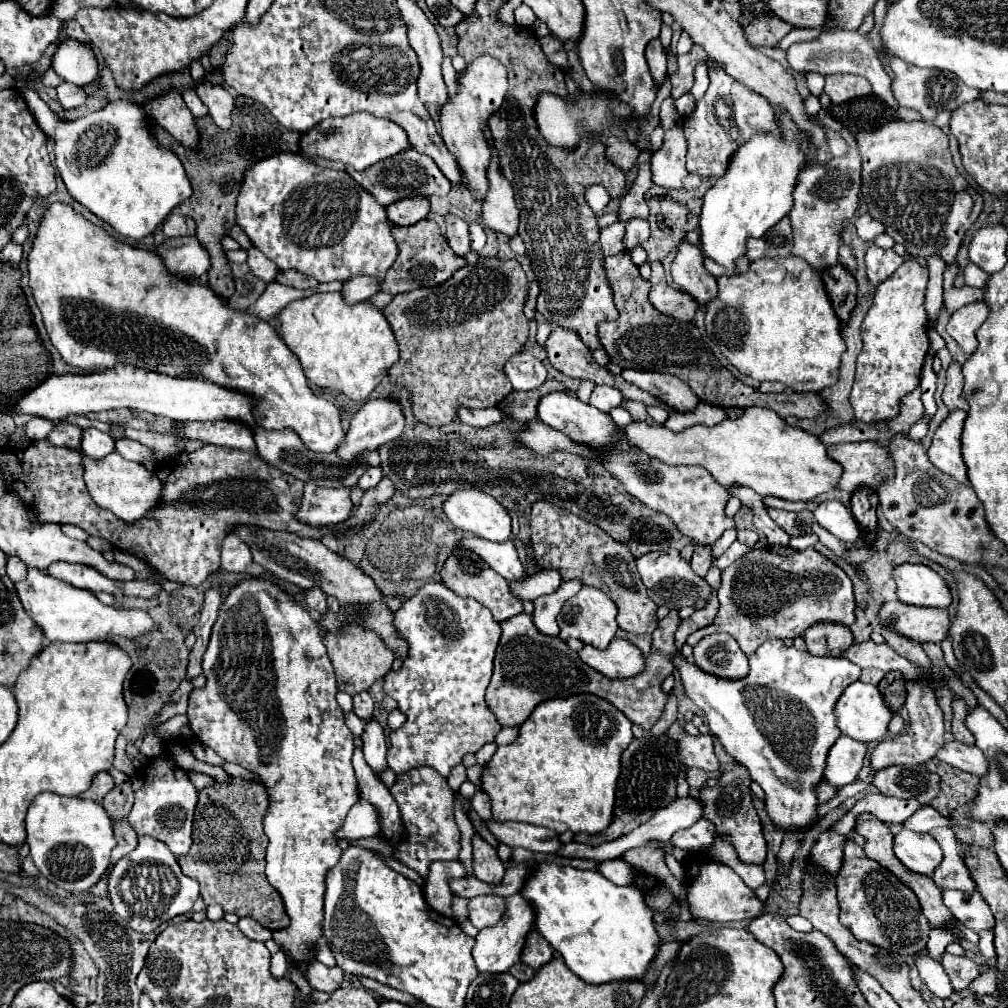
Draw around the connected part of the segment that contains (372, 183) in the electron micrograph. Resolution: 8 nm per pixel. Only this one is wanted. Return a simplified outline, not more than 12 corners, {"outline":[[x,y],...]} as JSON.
{"outline":[[414,148],[346,172],[382,206],[446,196],[452,182]]}

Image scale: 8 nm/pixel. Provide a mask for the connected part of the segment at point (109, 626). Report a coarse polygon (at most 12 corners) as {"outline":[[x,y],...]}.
{"outline":[[28,570],[16,584],[50,642],[134,640],[152,630],[138,608],[102,604]]}

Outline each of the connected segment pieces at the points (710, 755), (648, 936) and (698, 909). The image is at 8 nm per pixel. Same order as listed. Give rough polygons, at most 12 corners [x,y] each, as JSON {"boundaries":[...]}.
{"boundaries":[[[674,722],[666,734],[678,742],[684,766],[718,770],[710,734],[690,736]],[[542,862],[520,894],[588,984],[642,980],[646,890]],[[700,866],[688,888],[694,918],[754,920],[764,902],[732,868]]]}

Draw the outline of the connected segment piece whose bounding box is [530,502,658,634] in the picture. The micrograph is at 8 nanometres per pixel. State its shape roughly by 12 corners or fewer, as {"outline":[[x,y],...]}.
{"outline":[[532,504],[540,568],[604,590],[620,628],[652,634],[656,604],[628,546]]}

